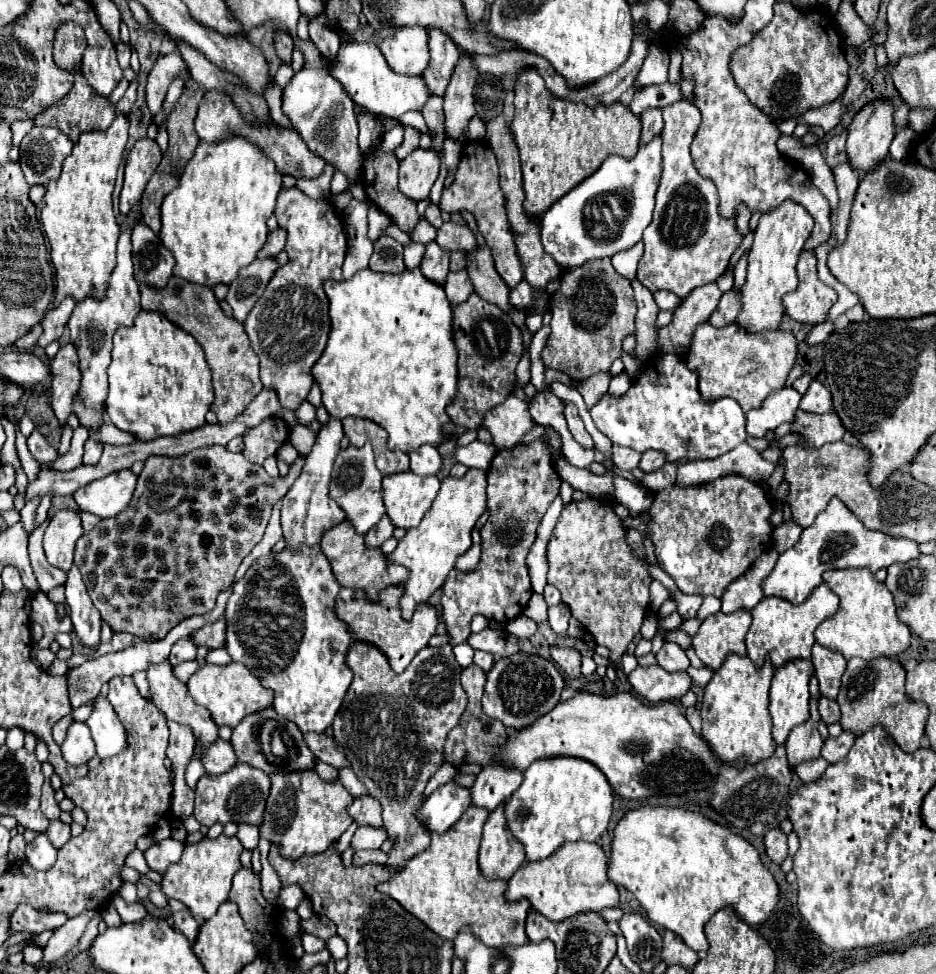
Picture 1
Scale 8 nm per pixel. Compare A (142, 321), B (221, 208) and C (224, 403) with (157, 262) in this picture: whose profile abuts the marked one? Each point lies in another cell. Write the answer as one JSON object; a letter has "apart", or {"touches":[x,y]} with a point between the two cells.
{"A":"apart","B":{"touches":[168,251]},"C":{"touches":[155,285]}}

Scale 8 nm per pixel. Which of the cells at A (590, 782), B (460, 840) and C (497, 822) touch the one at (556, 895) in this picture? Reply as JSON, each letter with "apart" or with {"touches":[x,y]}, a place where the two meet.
{"A":{"touches":[559,846]},"B":{"touches":[515,900]},"C":{"touches":[517,869]}}

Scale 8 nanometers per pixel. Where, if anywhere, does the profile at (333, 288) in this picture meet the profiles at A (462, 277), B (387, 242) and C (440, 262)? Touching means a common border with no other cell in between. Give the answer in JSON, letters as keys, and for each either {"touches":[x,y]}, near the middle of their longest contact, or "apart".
{"A":{"touches":[446,296]},"B":{"touches":[386,272]},"C":{"touches":[428,278]}}

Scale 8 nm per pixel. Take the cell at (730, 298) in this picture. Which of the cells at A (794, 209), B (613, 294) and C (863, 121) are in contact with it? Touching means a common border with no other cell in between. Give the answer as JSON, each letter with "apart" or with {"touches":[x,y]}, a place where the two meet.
{"A":{"touches":[741,304]},"B":"apart","C":"apart"}

